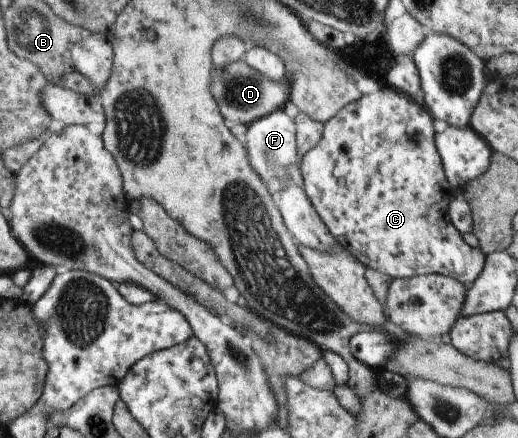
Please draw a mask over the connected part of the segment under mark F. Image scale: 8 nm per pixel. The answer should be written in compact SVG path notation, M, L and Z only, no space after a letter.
M276 110L248 125L244 133L245 154L249 159L252 171L261 179L270 197L277 198L283 184L290 181L288 173L283 170L285 165L294 164L299 160L295 146L295 125L282 110Z

